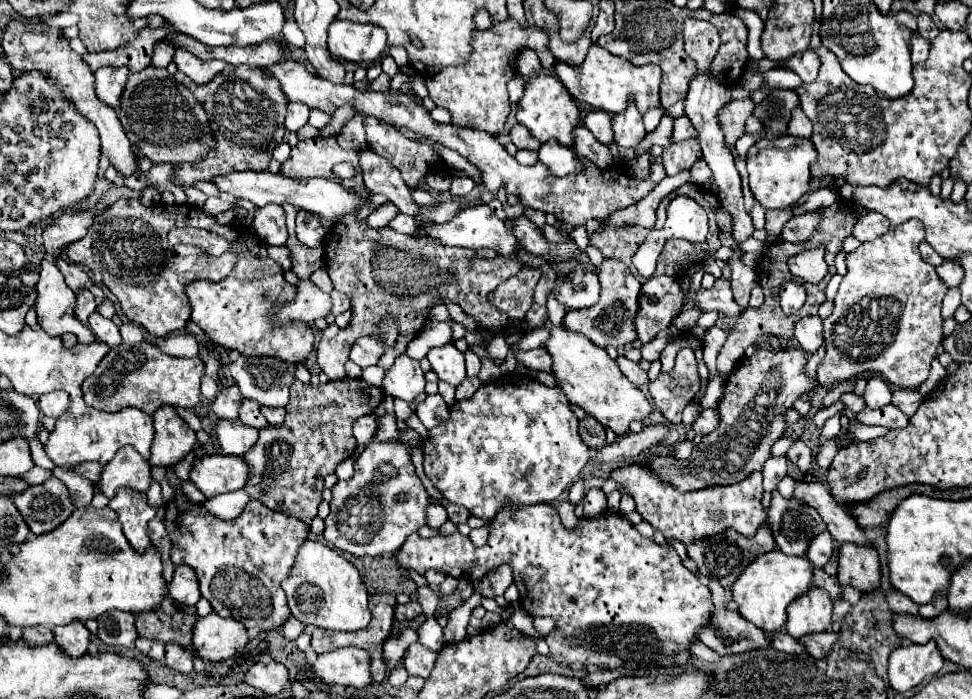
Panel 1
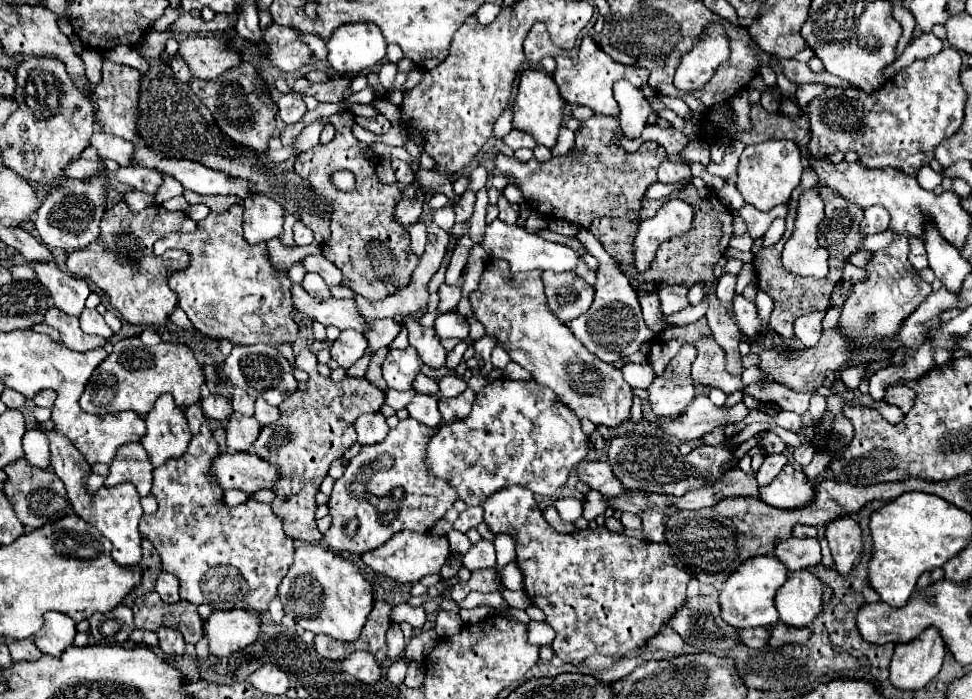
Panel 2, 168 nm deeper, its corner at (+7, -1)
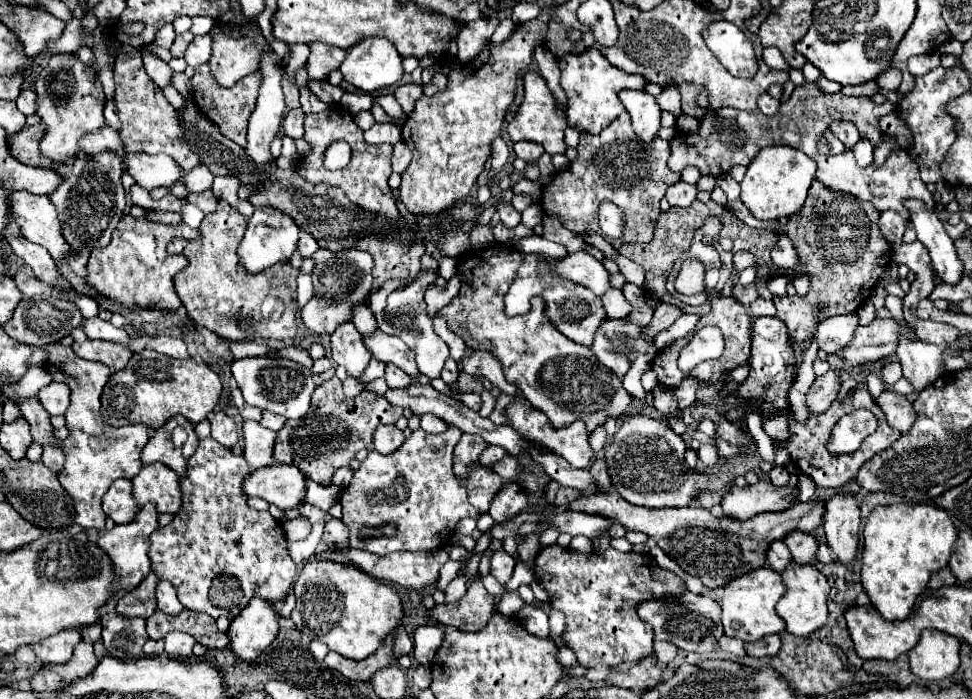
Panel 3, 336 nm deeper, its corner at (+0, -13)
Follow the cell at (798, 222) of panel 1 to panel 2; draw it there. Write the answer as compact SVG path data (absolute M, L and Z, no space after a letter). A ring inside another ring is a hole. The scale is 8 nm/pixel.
M774 219L772 225L768 227L768 231L762 237L762 245L764 247L774 245L782 235L784 235L784 219Z

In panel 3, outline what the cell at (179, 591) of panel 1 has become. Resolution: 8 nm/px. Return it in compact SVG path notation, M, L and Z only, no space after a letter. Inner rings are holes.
M159 581L157 585L157 609L167 615L175 615L183 611L183 605L179 603L177 593L169 581Z

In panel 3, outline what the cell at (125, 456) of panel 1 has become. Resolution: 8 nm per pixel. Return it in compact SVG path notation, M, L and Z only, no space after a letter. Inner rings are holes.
M145 465L133 481L135 501L139 505L155 503L159 513L179 513L183 503L183 493L179 487L179 477L165 465Z

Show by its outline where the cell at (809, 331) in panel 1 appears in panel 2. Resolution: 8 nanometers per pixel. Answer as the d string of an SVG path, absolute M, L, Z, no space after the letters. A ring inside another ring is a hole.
M824 311L810 313L794 321L794 335L802 341L804 347L814 347L818 343L822 335L822 325L820 325L822 319L824 319Z

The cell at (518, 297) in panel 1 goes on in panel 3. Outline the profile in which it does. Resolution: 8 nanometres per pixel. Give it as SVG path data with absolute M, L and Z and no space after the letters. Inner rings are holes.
M493 243L485 249L469 249L467 253L459 255L457 257L457 273L461 277L461 293L451 301L451 305L443 307L439 311L439 315L445 317L449 331L463 337L465 343L471 345L471 349L485 349L485 351L491 351L493 355L497 355L499 361L503 363L507 381L511 385L515 385L535 409L541 409L555 427L567 427L567 425L571 425L571 421L583 419L589 433L593 433L593 429L597 425L603 425L607 417L619 419L621 415L625 415L625 409L631 403L631 395L623 389L621 379L615 377L615 373L611 373L609 369L603 369L603 365L599 365L599 361L591 353L591 349L583 349L583 345L575 345L575 341L563 337L551 325L551 321L547 321L547 317L543 317L543 299L541 297L531 299L529 313L517 315L517 317L505 315L505 303L503 303L505 283L511 283L511 273L517 273L521 261L523 261L523 255L515 247L503 245L503 243Z

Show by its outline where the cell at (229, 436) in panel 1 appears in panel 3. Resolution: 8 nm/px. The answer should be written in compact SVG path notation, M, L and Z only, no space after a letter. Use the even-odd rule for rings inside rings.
M245 421L243 423L243 437L245 437L245 451L243 457L251 465L251 469L263 469L277 465L273 459L273 447L275 447L275 431L263 427L257 421Z

